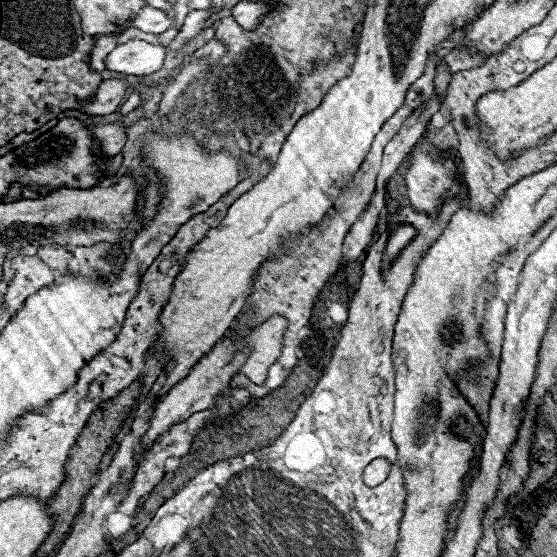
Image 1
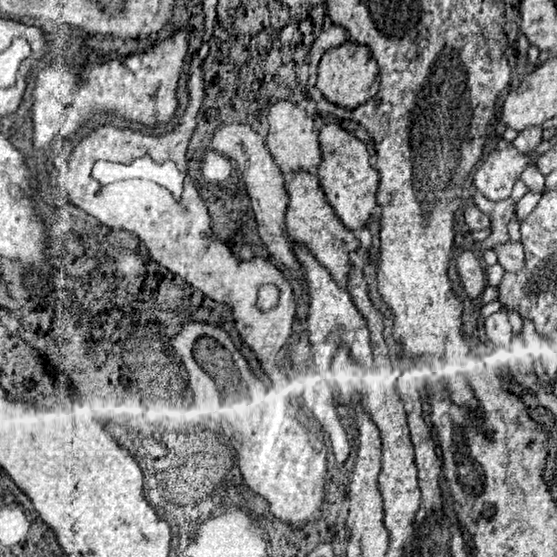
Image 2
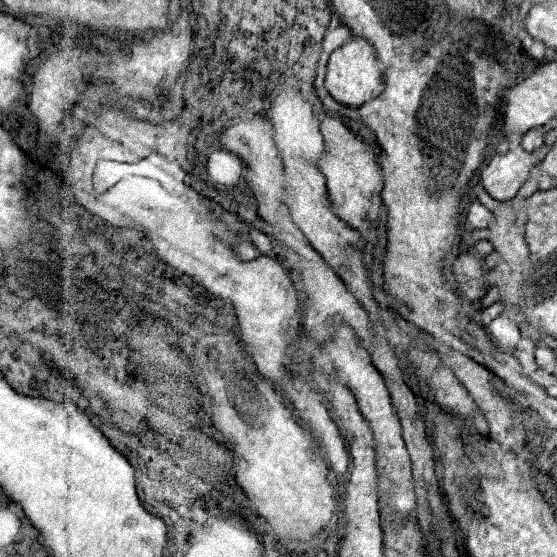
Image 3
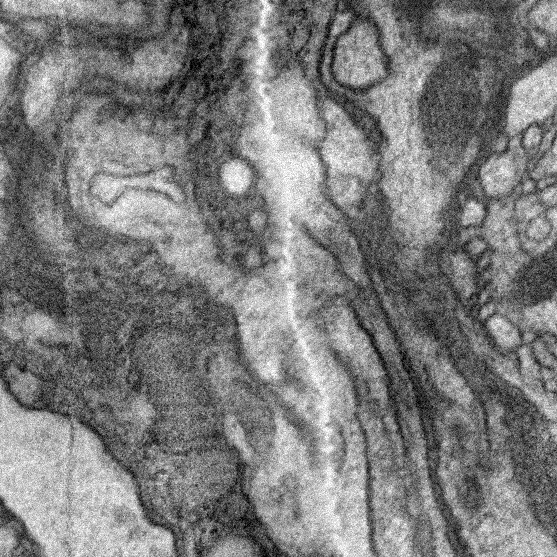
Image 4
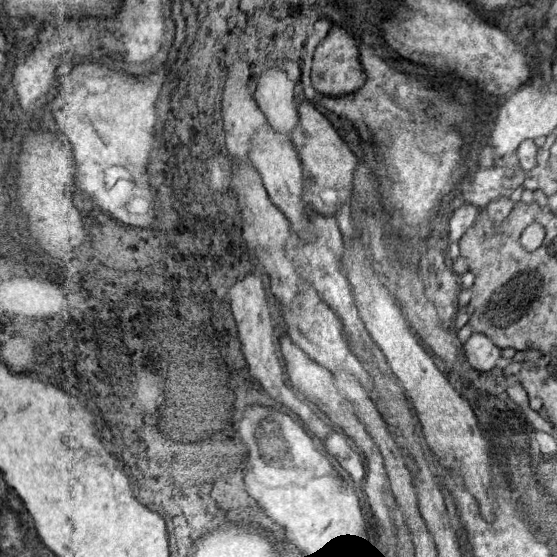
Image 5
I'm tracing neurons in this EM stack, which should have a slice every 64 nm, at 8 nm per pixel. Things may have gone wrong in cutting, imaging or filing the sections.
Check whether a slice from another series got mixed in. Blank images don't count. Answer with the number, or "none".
1

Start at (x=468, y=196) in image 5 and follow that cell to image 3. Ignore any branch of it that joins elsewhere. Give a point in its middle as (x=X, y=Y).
(x=505, y=174)

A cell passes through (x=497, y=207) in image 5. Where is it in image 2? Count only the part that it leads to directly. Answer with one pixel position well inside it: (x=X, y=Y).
(x=511, y=256)

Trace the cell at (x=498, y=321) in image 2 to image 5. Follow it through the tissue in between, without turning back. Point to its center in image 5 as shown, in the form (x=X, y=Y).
(x=479, y=353)

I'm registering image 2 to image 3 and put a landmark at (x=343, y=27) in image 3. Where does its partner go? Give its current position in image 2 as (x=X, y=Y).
(x=337, y=27)

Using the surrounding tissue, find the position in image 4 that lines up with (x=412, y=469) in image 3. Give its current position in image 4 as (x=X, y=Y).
(x=404, y=456)

